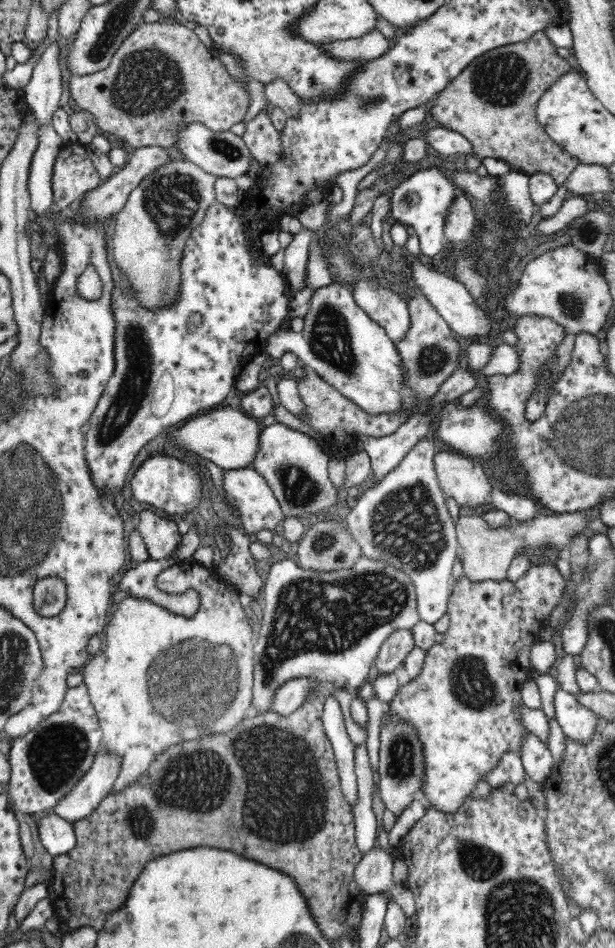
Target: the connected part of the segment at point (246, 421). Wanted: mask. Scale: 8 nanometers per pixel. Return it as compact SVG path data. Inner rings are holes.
M226 405L221 408L217 407L206 416L190 418L190 422L186 422L180 430L176 430L172 434L172 444L175 444L177 448L182 448L184 452L192 452L212 461L224 471L232 471L253 468L256 458L260 454L261 436L260 426L256 420L240 414L239 407Z

